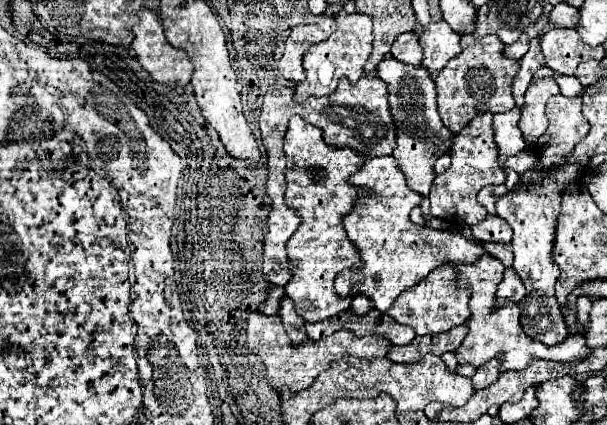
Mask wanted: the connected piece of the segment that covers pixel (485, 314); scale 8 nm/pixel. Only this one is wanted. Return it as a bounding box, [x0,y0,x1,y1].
[456,256,590,372]

